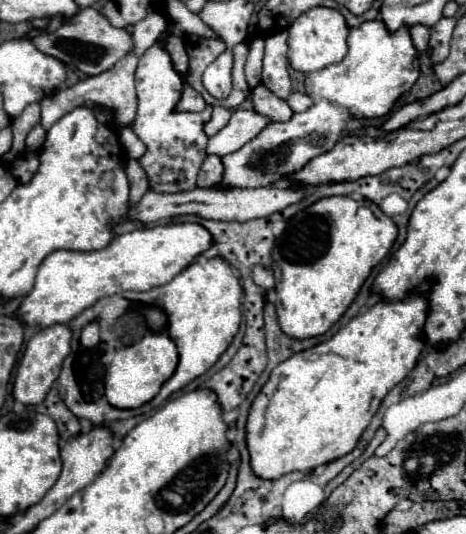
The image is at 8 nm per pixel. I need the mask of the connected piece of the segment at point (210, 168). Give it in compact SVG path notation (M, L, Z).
M206 156L200 172L198 172L198 188L218 188L224 176L224 164L220 156Z

